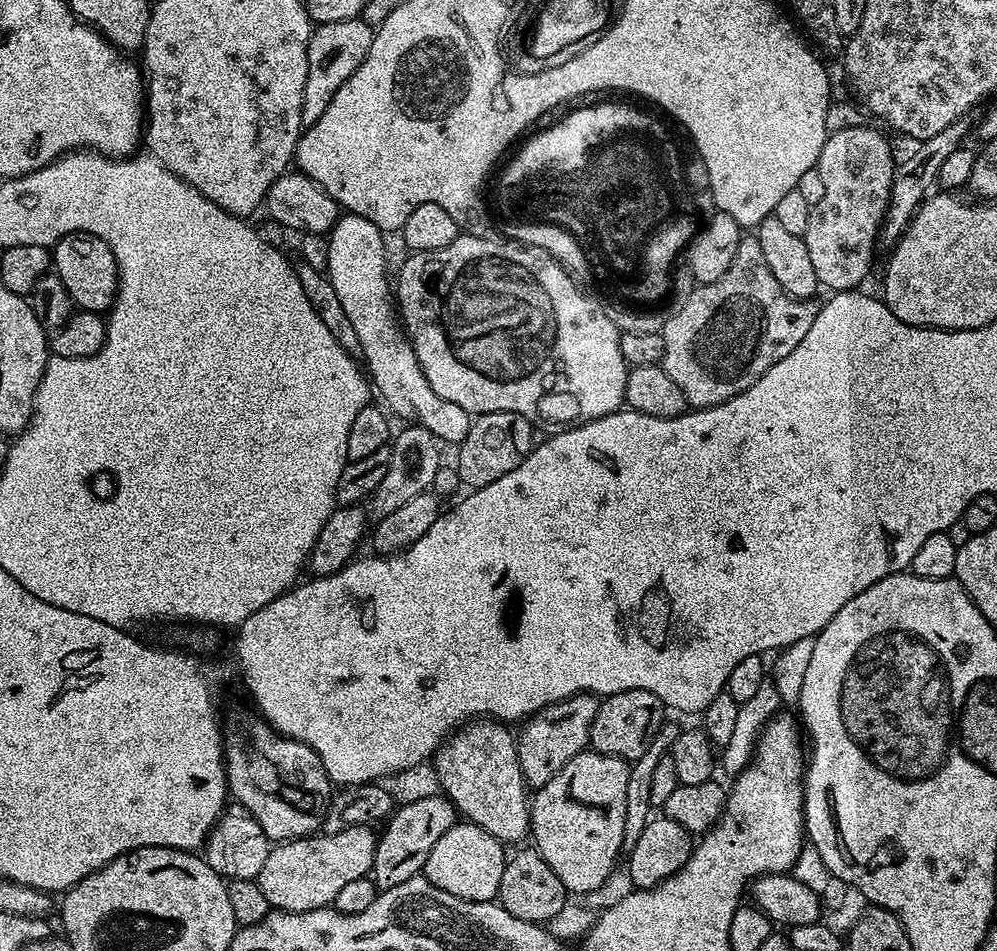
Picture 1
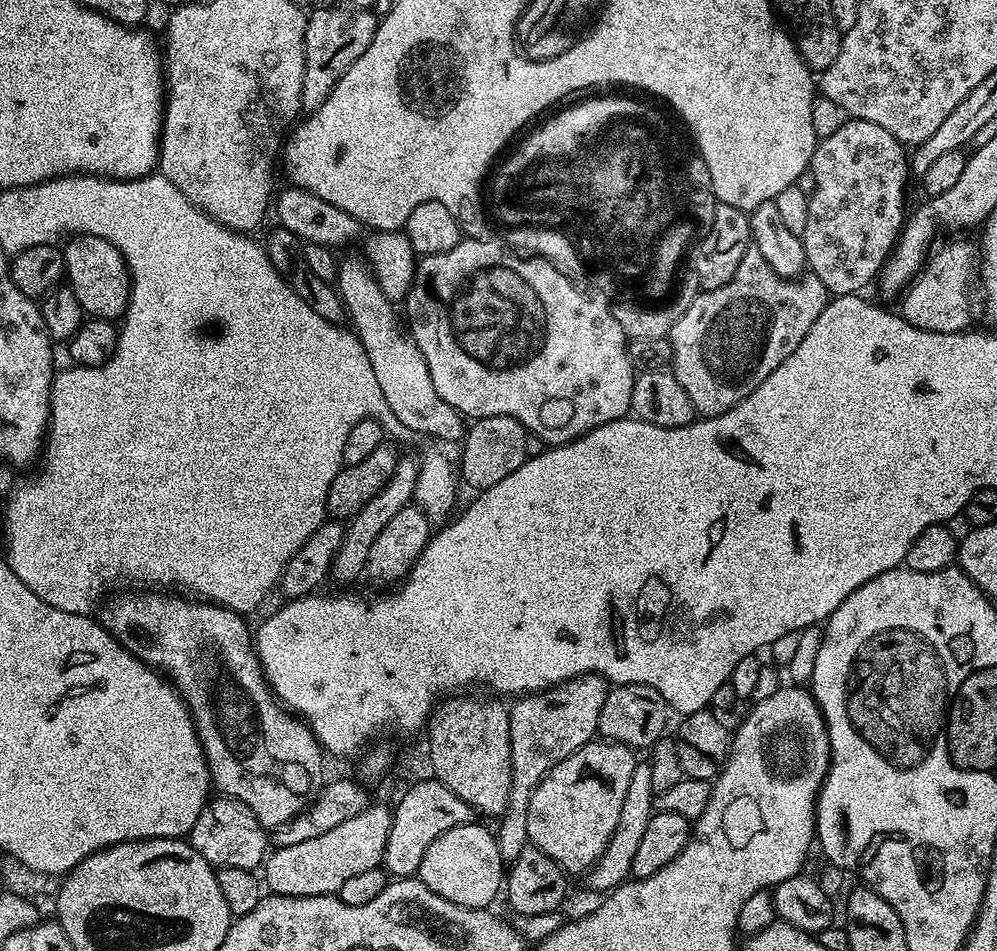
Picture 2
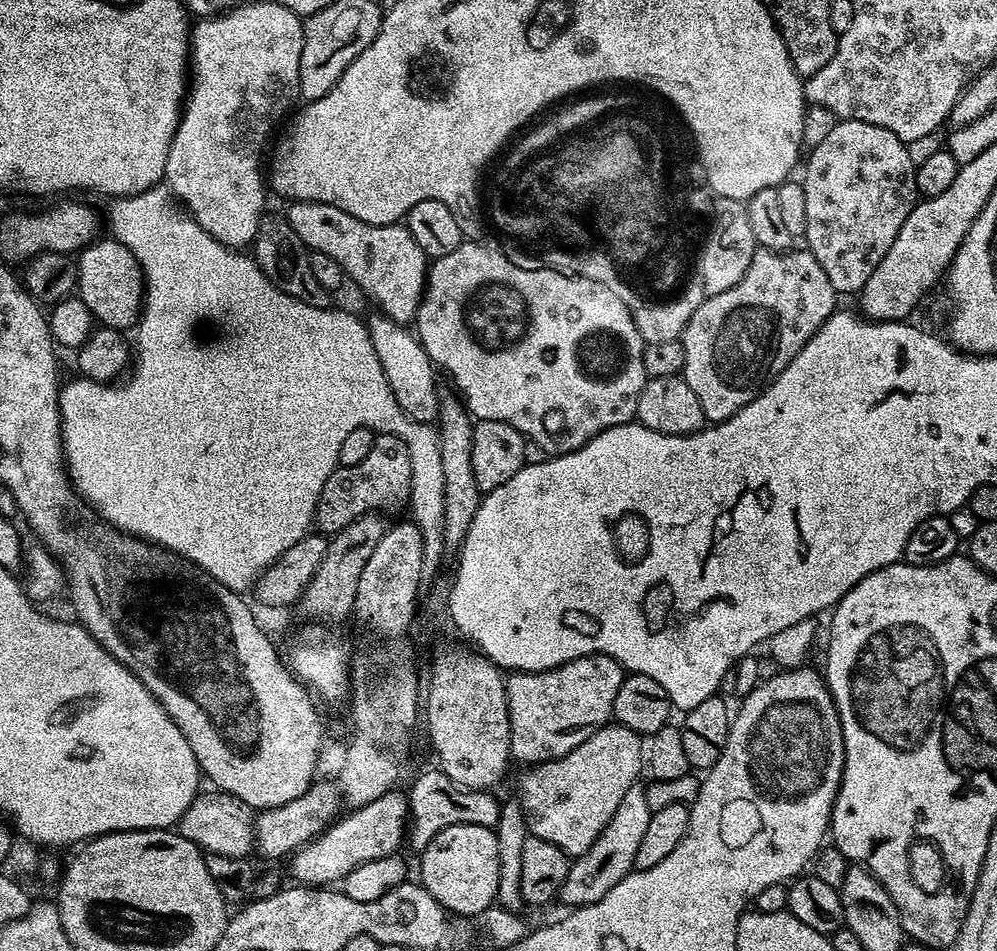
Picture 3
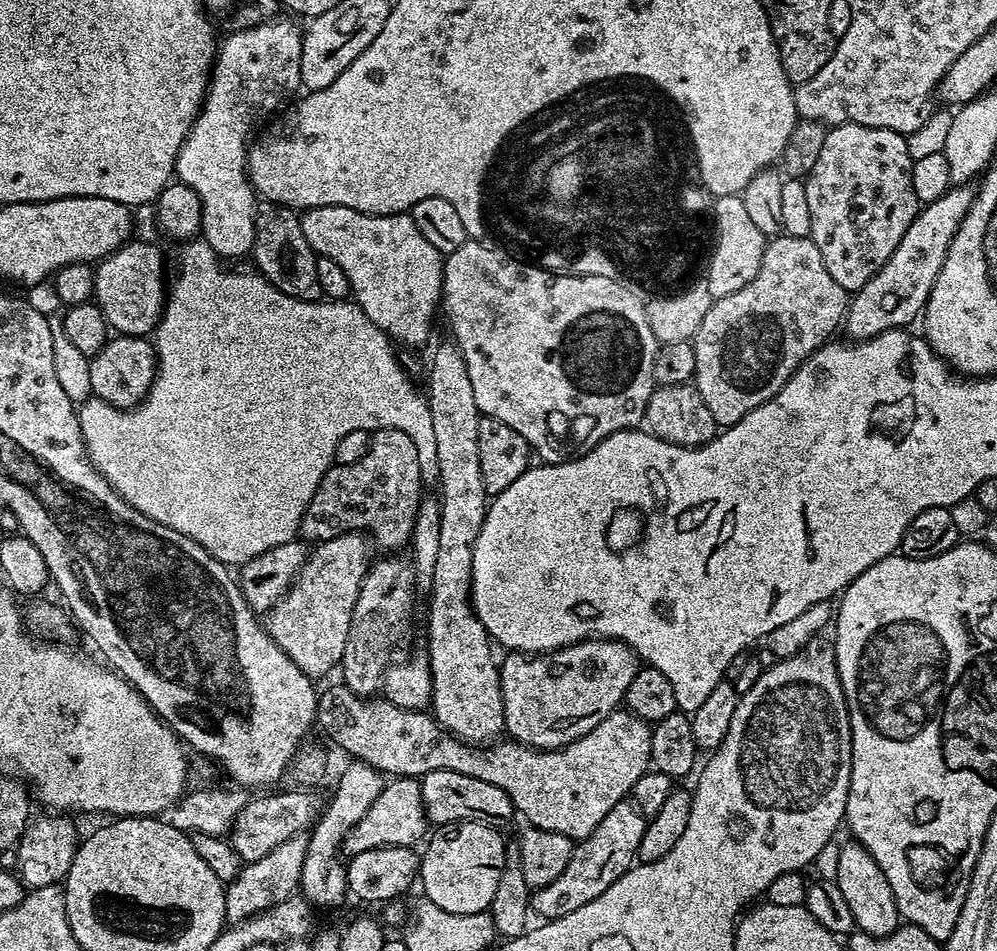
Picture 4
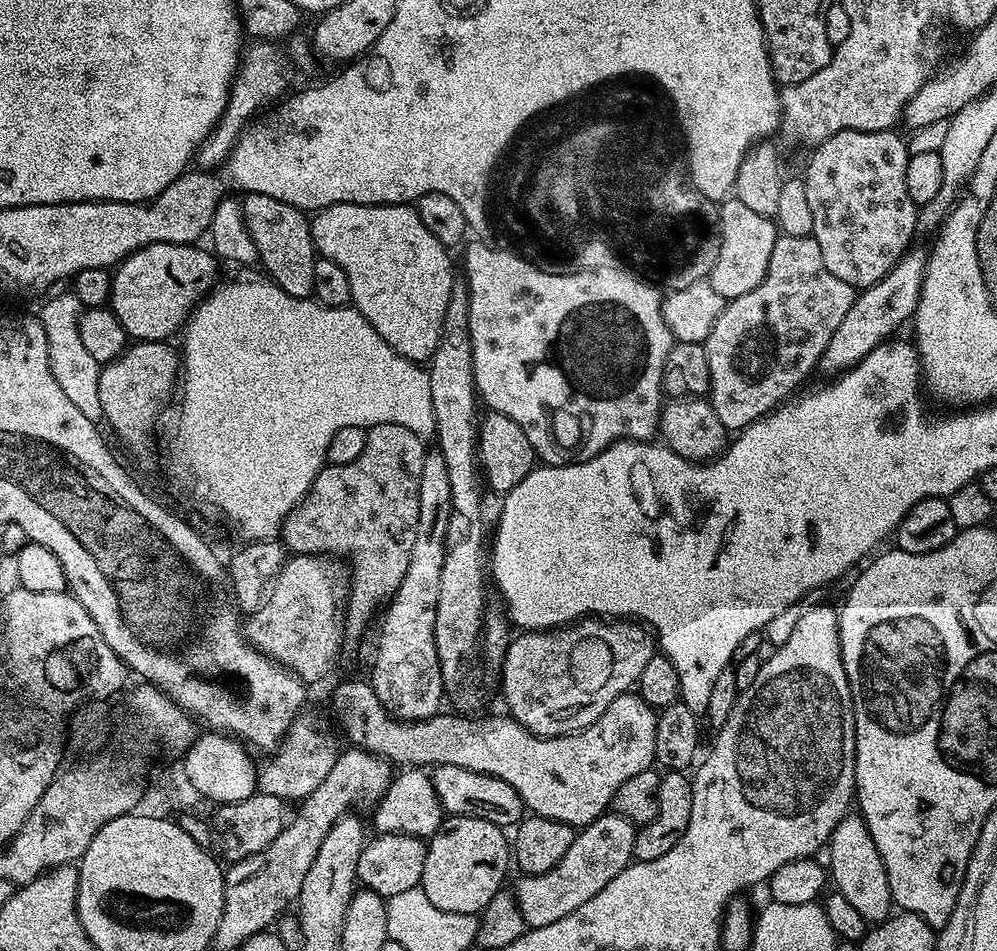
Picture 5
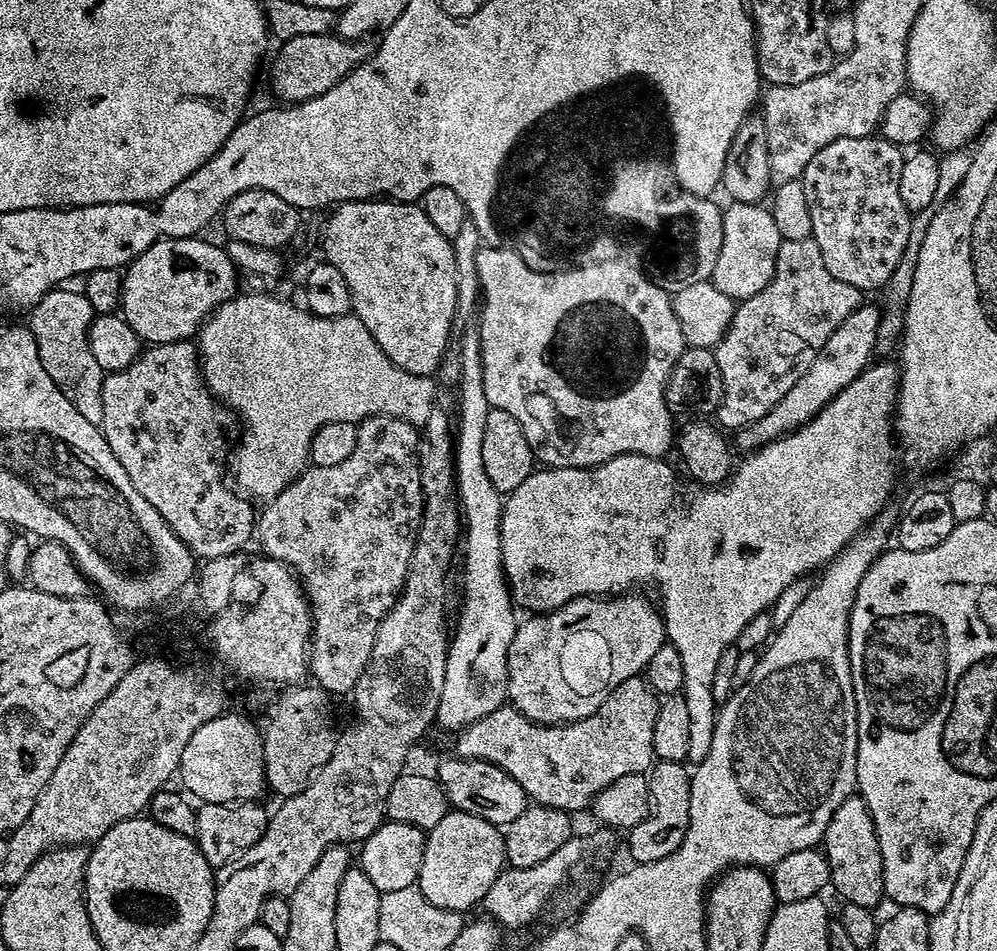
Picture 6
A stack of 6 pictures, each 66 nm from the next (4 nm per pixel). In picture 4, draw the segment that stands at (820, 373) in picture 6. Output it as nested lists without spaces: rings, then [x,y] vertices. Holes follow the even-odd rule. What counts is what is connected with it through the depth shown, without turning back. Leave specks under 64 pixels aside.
[[[966,183],[949,188],[942,198],[921,207],[914,222],[910,222],[910,230],[902,234],[898,250],[890,254],[886,266],[882,266],[882,270],[849,299],[842,328],[853,336],[849,336],[853,341],[868,340],[891,328],[904,330],[912,326],[908,324],[921,319],[930,290],[934,290],[934,282],[942,270],[942,262],[946,262],[946,250],[950,250],[950,242],[954,234],[958,234],[958,226],[962,218],[966,218],[973,199],[973,185]]]

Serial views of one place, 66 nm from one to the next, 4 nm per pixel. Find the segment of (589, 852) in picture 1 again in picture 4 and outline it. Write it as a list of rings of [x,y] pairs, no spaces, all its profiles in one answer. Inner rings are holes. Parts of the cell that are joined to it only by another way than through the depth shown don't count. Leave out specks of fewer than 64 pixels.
[[[336,682],[317,695],[316,724],[342,751],[349,752],[353,761],[368,764],[389,777],[422,778],[441,768],[490,782],[506,790],[512,799],[513,809],[519,815],[521,812],[531,827],[554,830],[554,834],[566,834],[566,838],[574,842],[585,840],[598,826],[598,822],[602,822],[602,818],[606,818],[606,814],[610,814],[610,810],[614,810],[614,806],[618,806],[618,802],[631,793],[638,778],[649,771],[652,762],[650,738],[653,725],[627,710],[617,710],[602,718],[602,722],[598,722],[590,734],[582,734],[582,738],[570,742],[565,748],[527,748],[525,744],[518,744],[511,738],[501,739],[491,746],[473,746],[447,732],[435,716],[427,711],[400,708],[387,698],[369,698],[350,690],[343,682]]]

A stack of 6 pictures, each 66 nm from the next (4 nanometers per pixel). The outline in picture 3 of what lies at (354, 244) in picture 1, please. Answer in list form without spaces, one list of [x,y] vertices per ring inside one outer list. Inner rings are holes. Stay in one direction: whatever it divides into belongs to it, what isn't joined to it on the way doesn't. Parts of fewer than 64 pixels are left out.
[[[375,315],[367,317],[366,320],[370,342],[374,342],[374,354],[378,354],[378,362],[382,362],[386,382],[390,382],[394,398],[398,398],[398,406],[402,406],[402,410],[411,420],[432,424],[439,417],[442,399],[441,393],[436,393],[437,369],[421,346],[420,338],[415,331],[394,322],[389,316]]]

